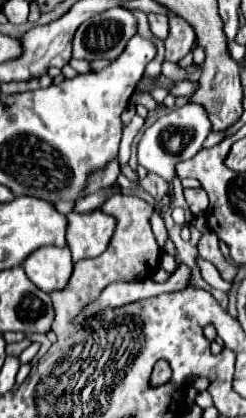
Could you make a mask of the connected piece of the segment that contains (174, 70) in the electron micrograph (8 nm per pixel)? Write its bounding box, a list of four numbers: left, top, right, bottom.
[161,61,196,81]

